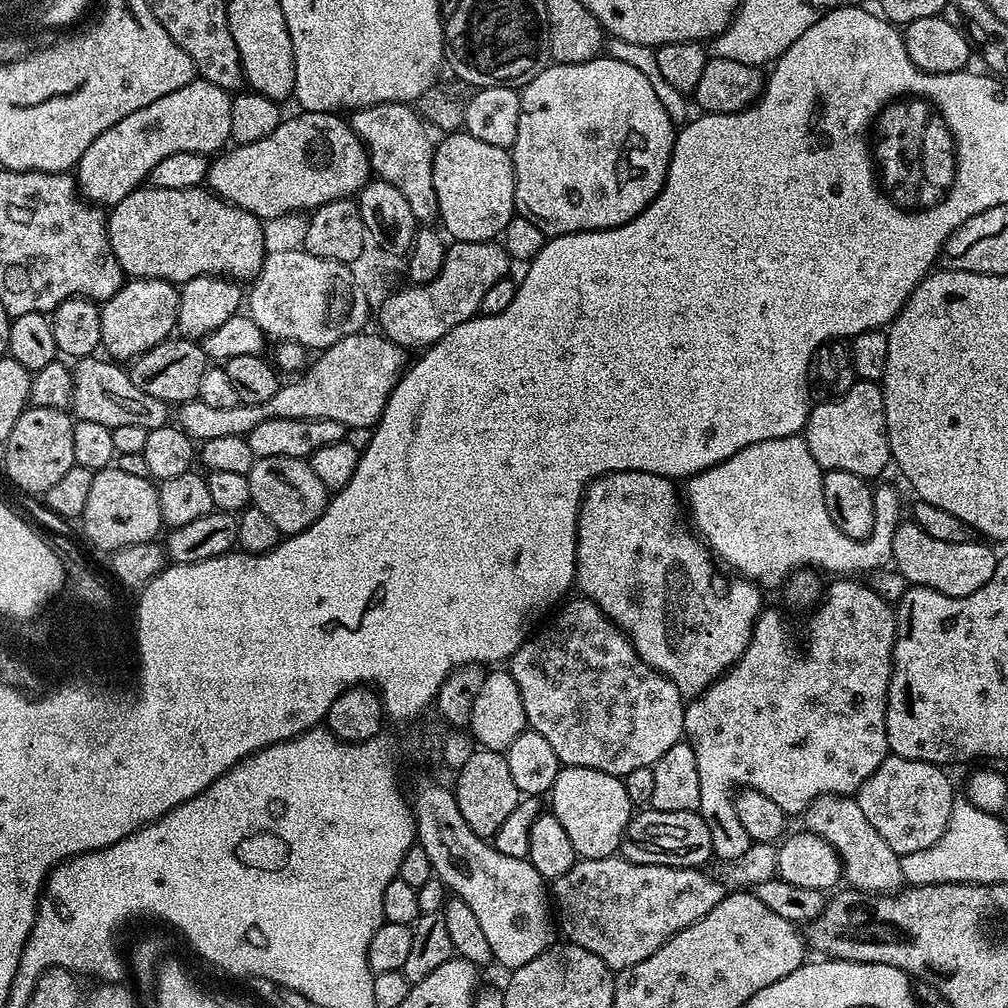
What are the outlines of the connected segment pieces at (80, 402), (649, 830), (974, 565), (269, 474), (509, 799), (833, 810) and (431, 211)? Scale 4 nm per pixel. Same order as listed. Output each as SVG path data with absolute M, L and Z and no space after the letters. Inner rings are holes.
M99 355L85 356L75 361L72 368L72 398L70 412L76 420L99 422L107 428L118 426L142 426L161 428L169 423L170 408L150 394L142 394L119 363L111 359L99 360ZM121 368L121 369L120 369Z
M644 810L633 815L624 832L622 855L639 864L657 864L671 868L700 868L713 859L710 826L695 812L657 812Z
M914 522L907 523L897 523L892 529L891 563L909 585L933 588L947 596L965 596L974 594L974 590L990 582L998 556L988 549L991 547L987 543L938 542L938 538L930 538L930 534L926 534L926 530L922 530Z
M262 456L252 464L248 471L250 482L251 507L262 510L274 526L284 536L304 532L326 510L330 503L330 493L322 481L314 475L311 463L304 458L289 456Z
M481 748L475 749L470 754L470 758L466 758L466 762L459 765L457 772L460 773L456 776L454 791L458 810L462 810L462 818L466 818L466 826L470 826L470 830L474 830L474 834L479 836L495 837L498 826L502 826L502 822L506 822L506 817L514 811L514 806L518 806L518 802L522 799L522 793L518 790L518 786L514 786L514 777L510 775L510 766L506 766L505 753Z
M851 795L818 796L807 801L804 812L803 827L809 832L818 834L838 854L842 865L842 876L847 887L858 892L869 894L895 894L901 891L904 879L900 856L890 846L870 822L866 822L866 814L862 814L862 806Z
M375 104L355 109L350 123L368 149L372 172L406 198L411 213L421 225L431 225L440 215L438 194L434 194L434 140L428 137L429 129L419 111L408 104Z

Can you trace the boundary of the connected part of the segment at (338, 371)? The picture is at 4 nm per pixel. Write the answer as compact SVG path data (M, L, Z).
M371 330L355 332L338 342L334 342L329 348L323 349L316 361L303 371L302 375L292 378L289 382L281 383L280 388L274 394L274 398L257 404L235 404L229 408L222 406L206 406L206 402L200 399L188 400L179 405L174 412L174 420L185 434L191 436L193 441L203 442L210 438L230 438L231 436L248 437L250 430L261 422L274 418L290 418L291 420L329 420L344 425L345 429L352 427L372 428L380 420L384 413L386 402L394 390L394 386L404 374L410 356L405 349L400 348L392 340L385 340L383 335Z

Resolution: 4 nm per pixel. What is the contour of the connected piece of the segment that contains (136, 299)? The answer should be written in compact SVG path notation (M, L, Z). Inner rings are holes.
M129 279L111 298L99 305L103 351L113 361L131 362L146 350L158 346L177 331L180 293L168 280Z

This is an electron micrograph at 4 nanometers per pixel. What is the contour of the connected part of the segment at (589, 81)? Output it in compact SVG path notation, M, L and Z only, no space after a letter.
M607 54L581 64L552 62L519 93L518 138L510 149L519 215L530 218L545 234L597 232L630 222L654 202L668 173L677 129L641 71Z

